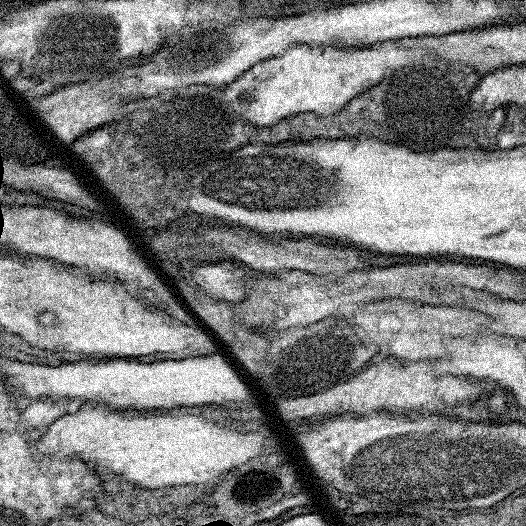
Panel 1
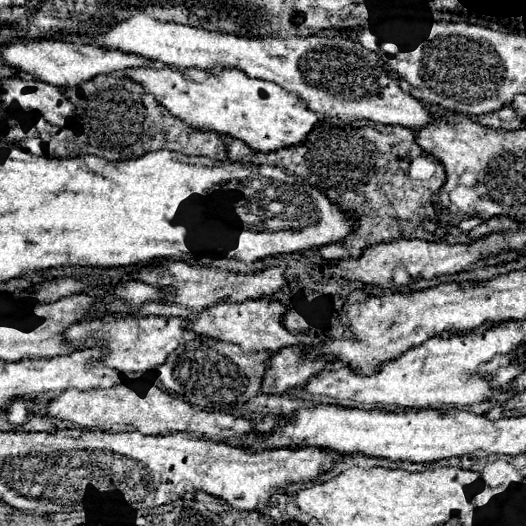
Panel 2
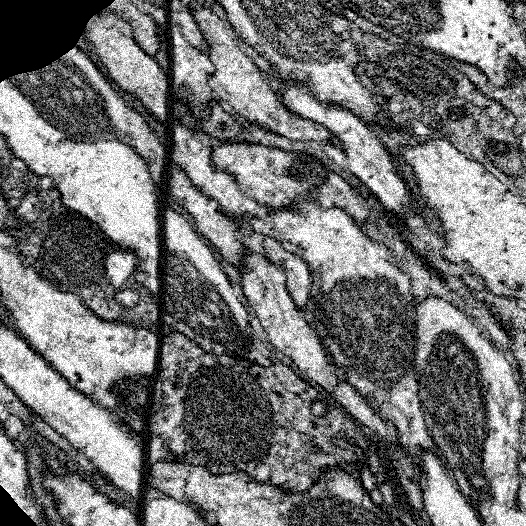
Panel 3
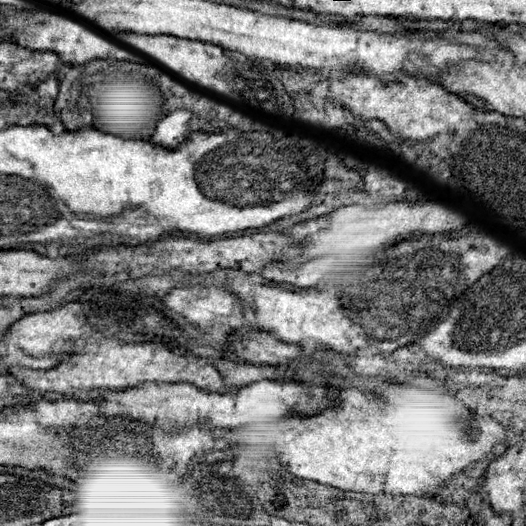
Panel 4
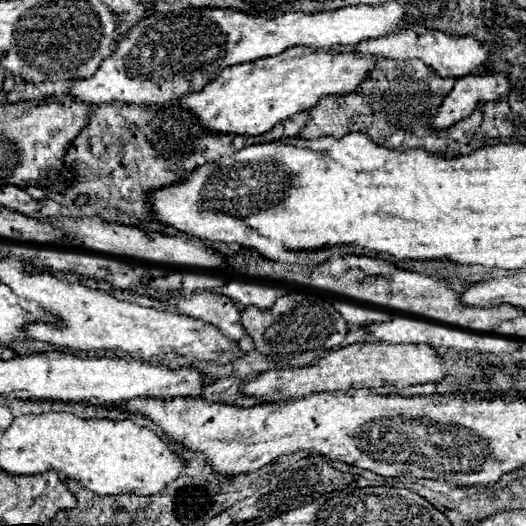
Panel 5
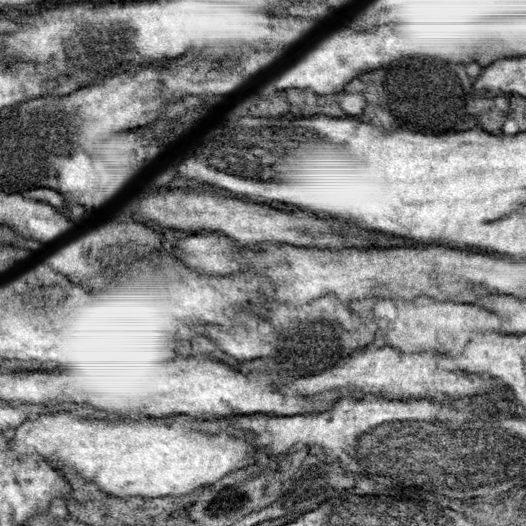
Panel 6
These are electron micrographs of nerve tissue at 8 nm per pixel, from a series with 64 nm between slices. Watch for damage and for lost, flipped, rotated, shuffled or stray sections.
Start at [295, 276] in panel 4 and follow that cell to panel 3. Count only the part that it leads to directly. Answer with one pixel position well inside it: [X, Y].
[300, 279]

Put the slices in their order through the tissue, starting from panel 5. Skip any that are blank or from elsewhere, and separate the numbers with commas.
5, 2, 1, 6, 3, 4

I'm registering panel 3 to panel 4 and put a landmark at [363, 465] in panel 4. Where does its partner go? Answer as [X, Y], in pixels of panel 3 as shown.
[473, 193]

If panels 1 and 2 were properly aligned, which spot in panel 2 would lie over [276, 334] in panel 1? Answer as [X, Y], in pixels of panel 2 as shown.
[249, 354]

